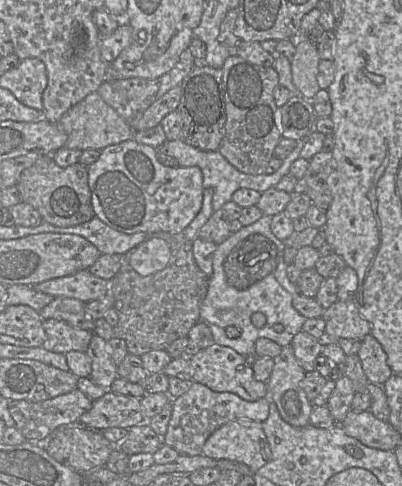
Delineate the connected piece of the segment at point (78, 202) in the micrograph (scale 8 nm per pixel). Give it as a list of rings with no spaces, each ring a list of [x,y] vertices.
[[[39,155],[31,166],[21,172],[16,186],[22,201],[37,210],[43,222],[69,227],[83,224],[95,216],[88,185],[88,166],[80,162],[61,167],[52,155]]]

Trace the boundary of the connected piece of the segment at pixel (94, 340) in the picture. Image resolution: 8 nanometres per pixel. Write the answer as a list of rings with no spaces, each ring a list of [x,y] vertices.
[[[93,334],[85,353],[91,361],[90,379],[95,384],[109,389],[118,378],[118,373],[108,348],[108,341]]]

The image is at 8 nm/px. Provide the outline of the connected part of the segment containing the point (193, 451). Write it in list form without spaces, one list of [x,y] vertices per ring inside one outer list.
[[[195,381],[190,382],[190,387],[184,394],[179,397],[172,398],[172,412],[169,419],[167,431],[162,437],[162,442],[173,449],[175,449],[179,455],[201,455],[202,447],[208,437],[223,424],[236,420],[236,419],[250,419],[253,421],[263,422],[266,420],[269,414],[270,399],[264,397],[256,401],[246,401],[236,394],[230,392],[216,392],[208,388],[207,386],[197,383]]]

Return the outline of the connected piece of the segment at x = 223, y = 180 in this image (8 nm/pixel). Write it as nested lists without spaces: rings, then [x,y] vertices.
[[[182,139],[166,140],[163,144],[165,152],[173,156],[180,166],[197,166],[201,169],[203,175],[203,201],[202,207],[191,223],[182,231],[189,240],[198,237],[200,228],[210,218],[213,211],[221,209],[222,206],[232,200],[233,193],[241,188],[248,188],[259,191],[260,193],[275,187],[281,178],[290,173],[291,164],[300,157],[306,139],[296,140],[297,145],[293,151],[282,161],[281,167],[272,174],[247,174],[239,171],[231,165],[219,151],[204,151],[185,143]]]

